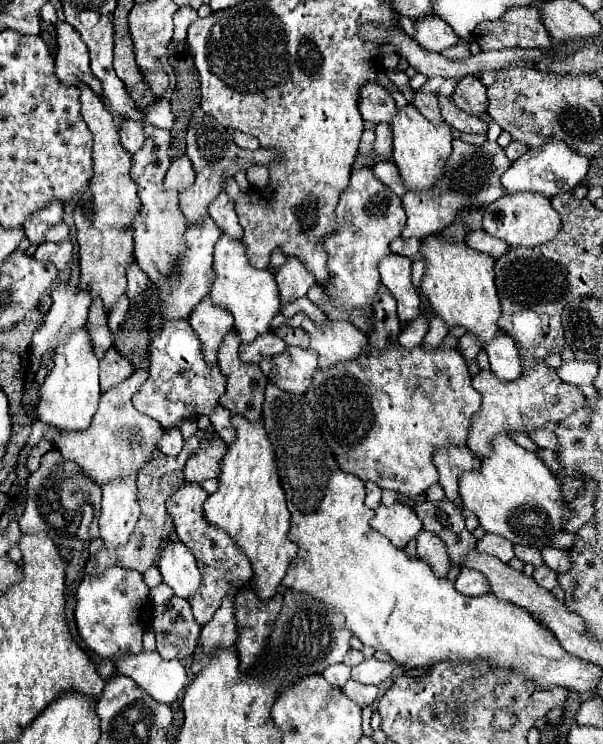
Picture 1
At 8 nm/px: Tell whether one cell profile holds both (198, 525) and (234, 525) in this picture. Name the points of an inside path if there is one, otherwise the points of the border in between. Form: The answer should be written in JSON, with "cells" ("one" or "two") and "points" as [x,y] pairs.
{"cells":"two","points":[[208,496],[204,504],[204,514],[207,521],[226,531],[243,548],[243,551],[246,551],[254,571],[253,581]]}

